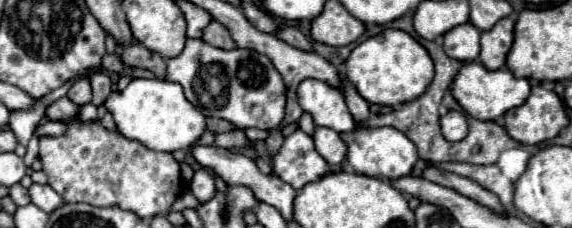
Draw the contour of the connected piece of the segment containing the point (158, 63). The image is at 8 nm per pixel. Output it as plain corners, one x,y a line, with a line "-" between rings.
132,43
124,49
122,53
122,63
128,67
140,67
140,69
148,69
152,73
156,73
156,77
164,77
164,69
166,69
166,61
154,53
148,51
144,45
140,43

